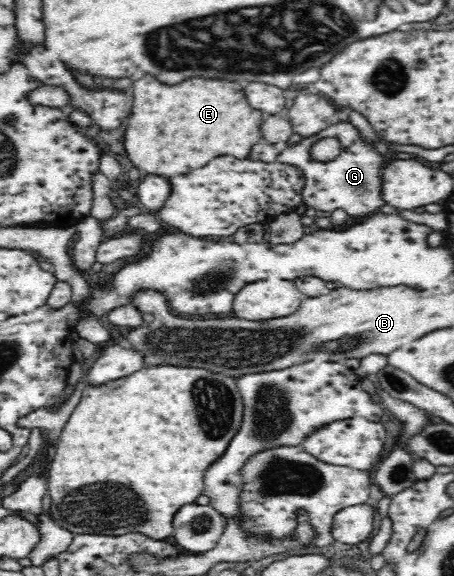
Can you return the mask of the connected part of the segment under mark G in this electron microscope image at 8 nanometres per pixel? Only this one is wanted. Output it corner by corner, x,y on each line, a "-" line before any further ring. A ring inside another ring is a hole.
349,122
333,123
328,129
320,131
318,135
312,135
312,137
302,139
298,143
286,146
284,143
279,147
276,161
293,165
302,172
305,179
302,190
303,203
307,208
314,207
316,211
330,213
333,209
342,208
349,216
354,217
354,215
368,215
370,211
380,211
380,207
386,204
382,203
382,199
378,195
381,183
380,169
384,167
383,155
369,145
366,147
-
326,137
337,139
341,145
338,157
328,163
312,158
312,145
316,145
320,139
326,139

